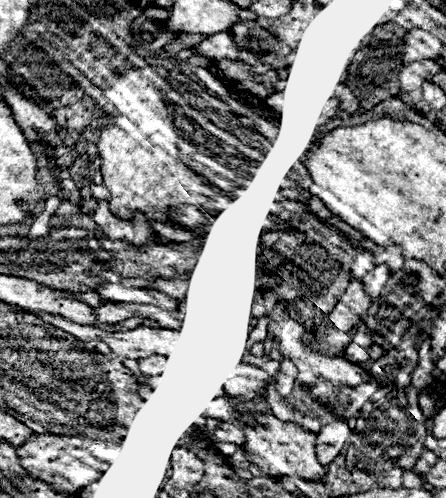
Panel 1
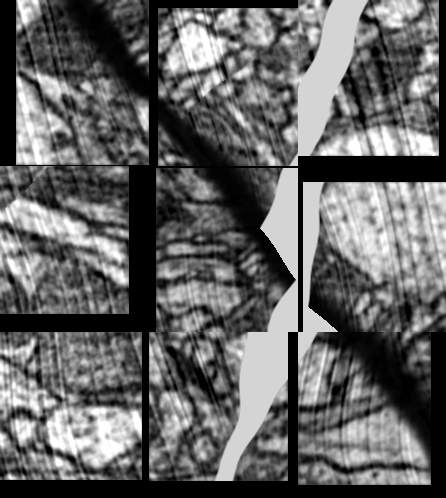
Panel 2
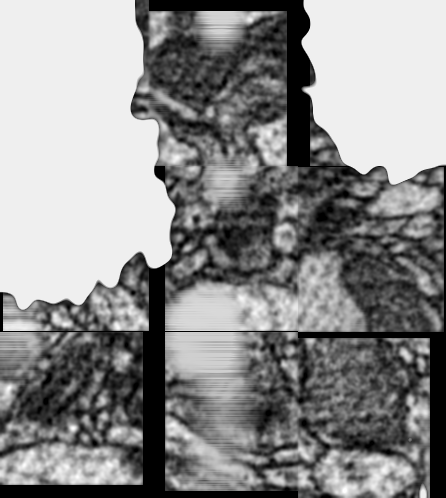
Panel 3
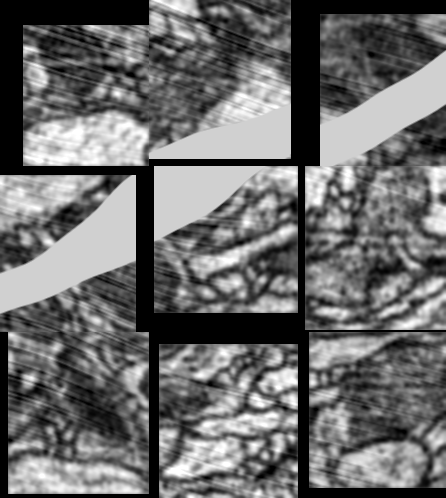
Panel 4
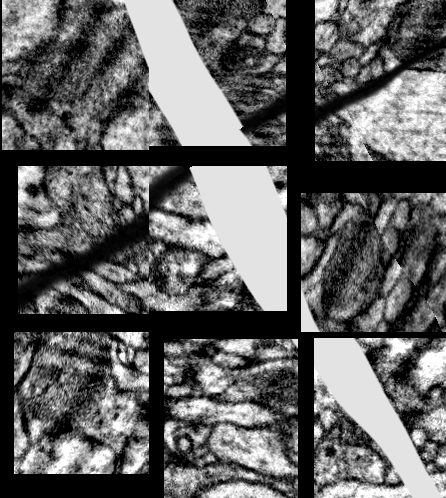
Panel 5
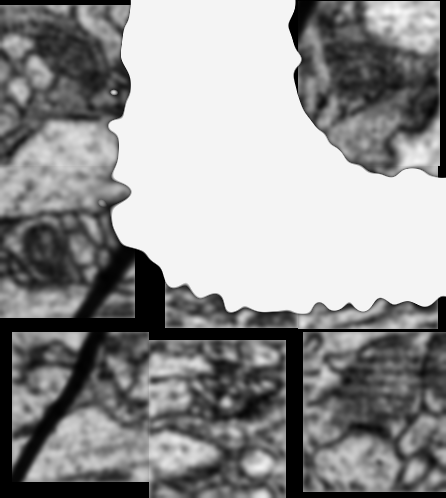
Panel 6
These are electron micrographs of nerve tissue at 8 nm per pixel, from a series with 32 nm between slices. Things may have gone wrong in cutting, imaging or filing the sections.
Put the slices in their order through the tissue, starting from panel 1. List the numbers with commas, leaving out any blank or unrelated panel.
1, 2, 3, 4, 5, 6

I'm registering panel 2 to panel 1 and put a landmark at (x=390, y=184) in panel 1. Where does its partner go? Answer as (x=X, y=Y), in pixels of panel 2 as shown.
(x=392, y=220)

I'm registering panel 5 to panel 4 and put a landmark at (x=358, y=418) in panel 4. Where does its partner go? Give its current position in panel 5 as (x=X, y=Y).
(x=97, y=407)

